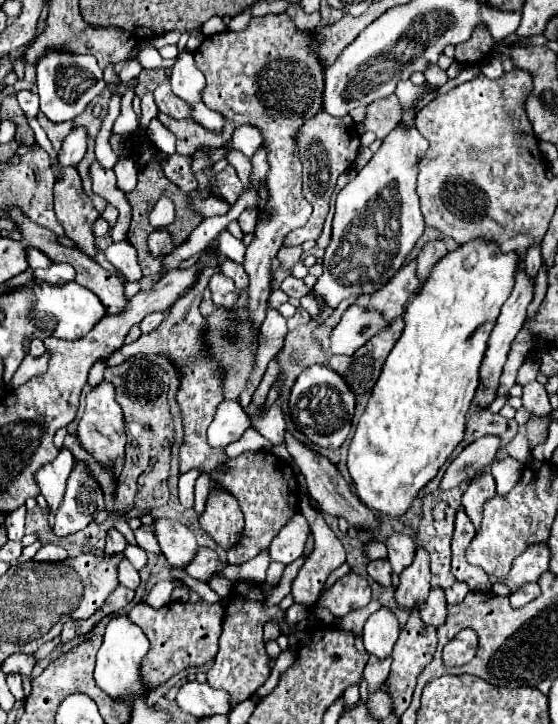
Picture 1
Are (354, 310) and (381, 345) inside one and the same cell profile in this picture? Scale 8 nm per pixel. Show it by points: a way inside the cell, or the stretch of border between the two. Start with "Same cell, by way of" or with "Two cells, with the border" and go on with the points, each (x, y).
Two cells, with the border (330, 354), (354, 355), (367, 341), (370, 341), (370, 338), (376, 337), (385, 329), (388, 329), (392, 322)

